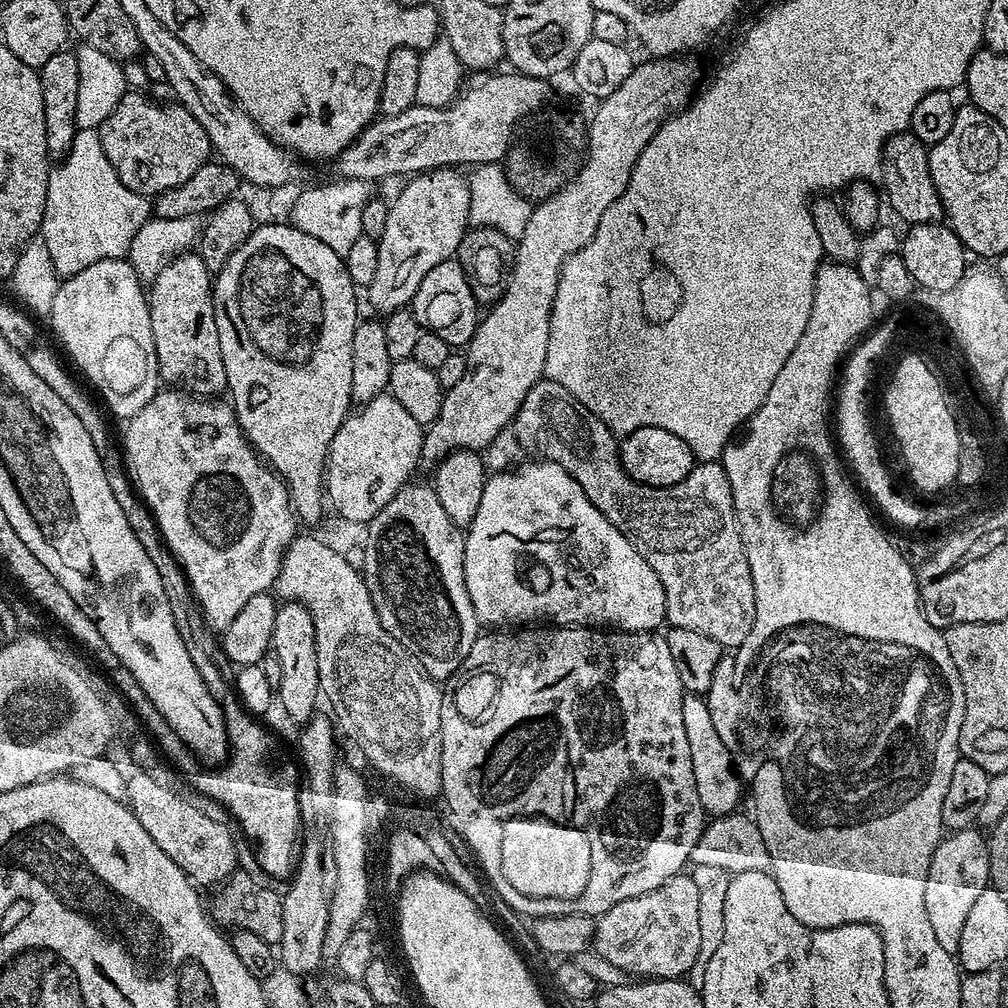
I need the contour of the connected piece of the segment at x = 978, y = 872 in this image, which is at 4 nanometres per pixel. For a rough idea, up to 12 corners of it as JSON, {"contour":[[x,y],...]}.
{"contour":[[952,830],[926,874],[926,914],[942,950],[990,887],[985,833]]}

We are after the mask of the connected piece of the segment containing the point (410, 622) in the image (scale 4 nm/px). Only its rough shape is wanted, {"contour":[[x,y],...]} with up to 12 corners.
{"contour":[[405,484],[368,521],[384,629],[444,682],[481,635],[465,533]]}

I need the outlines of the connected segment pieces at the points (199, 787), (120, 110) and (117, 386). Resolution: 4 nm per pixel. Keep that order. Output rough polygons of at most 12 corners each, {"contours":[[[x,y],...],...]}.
{"contours":[[[219,702],[228,758],[190,787],[227,809],[264,872],[291,879],[304,841],[297,761]],[[139,91],[99,126],[122,183],[155,198],[213,155],[198,118]],[[127,259],[61,279],[68,356],[127,422],[161,387],[145,285]]]}

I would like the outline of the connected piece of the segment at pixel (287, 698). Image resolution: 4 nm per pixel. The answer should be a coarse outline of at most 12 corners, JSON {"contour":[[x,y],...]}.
{"contour":[[277,607],[271,651],[282,666],[279,707],[297,726],[322,696],[314,618]]}

